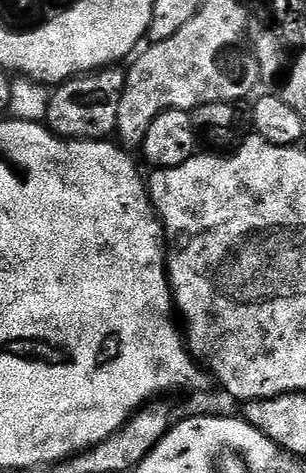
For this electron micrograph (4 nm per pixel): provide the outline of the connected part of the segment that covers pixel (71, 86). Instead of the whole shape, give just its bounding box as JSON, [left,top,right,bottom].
[45,64,126,142]

